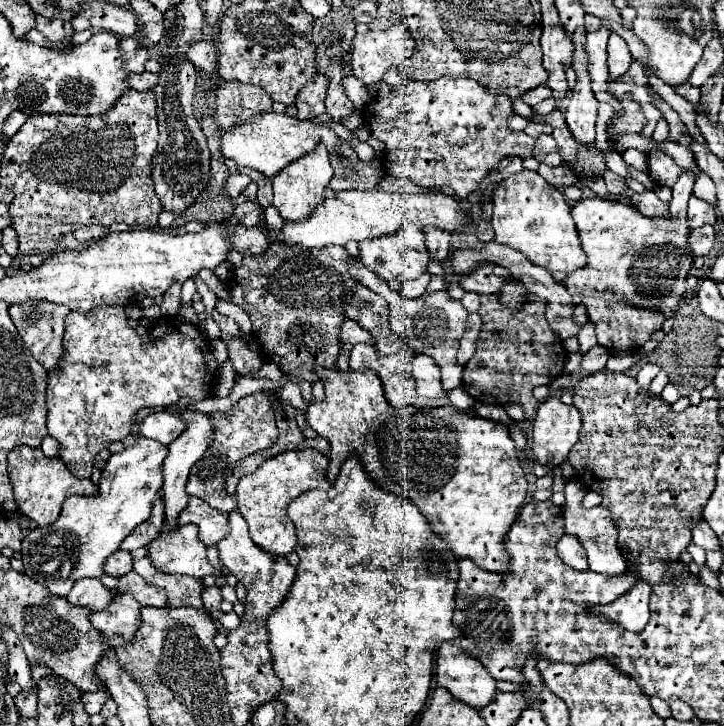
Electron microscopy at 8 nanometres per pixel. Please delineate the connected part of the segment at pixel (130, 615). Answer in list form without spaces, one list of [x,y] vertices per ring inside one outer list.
[[[115,595],[113,603],[103,611],[93,611],[89,621],[97,631],[111,639],[113,647],[121,647],[135,639],[141,623],[139,609],[141,605],[133,599],[133,595]]]

